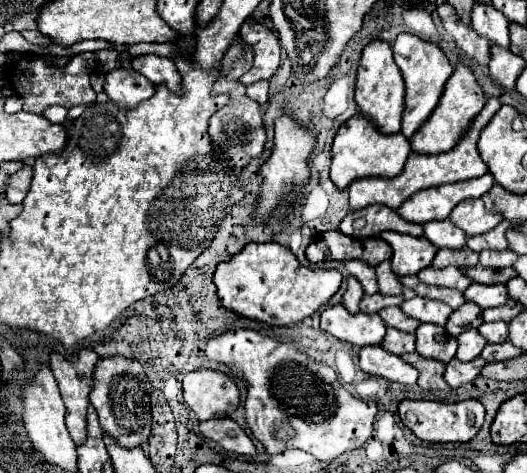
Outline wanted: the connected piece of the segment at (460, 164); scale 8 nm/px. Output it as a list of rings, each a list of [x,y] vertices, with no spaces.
[[[488,99],[484,109],[478,113],[478,117],[474,119],[474,123],[470,125],[470,129],[466,131],[466,135],[460,139],[460,145],[456,145],[450,153],[442,153],[442,155],[416,155],[412,153],[404,165],[402,175],[394,177],[392,181],[382,181],[378,177],[368,177],[362,181],[354,181],[354,185],[348,187],[350,191],[350,209],[358,211],[364,209],[368,205],[380,203],[386,205],[390,209],[398,209],[406,199],[410,199],[414,193],[422,191],[422,189],[430,189],[436,185],[444,185],[444,183],[456,183],[456,181],[466,181],[466,179],[474,179],[474,177],[482,177],[488,173],[486,163],[482,161],[480,153],[478,153],[478,137],[482,133],[482,129],[490,123],[490,119],[494,117],[494,113],[500,109],[500,101],[498,99]]]

